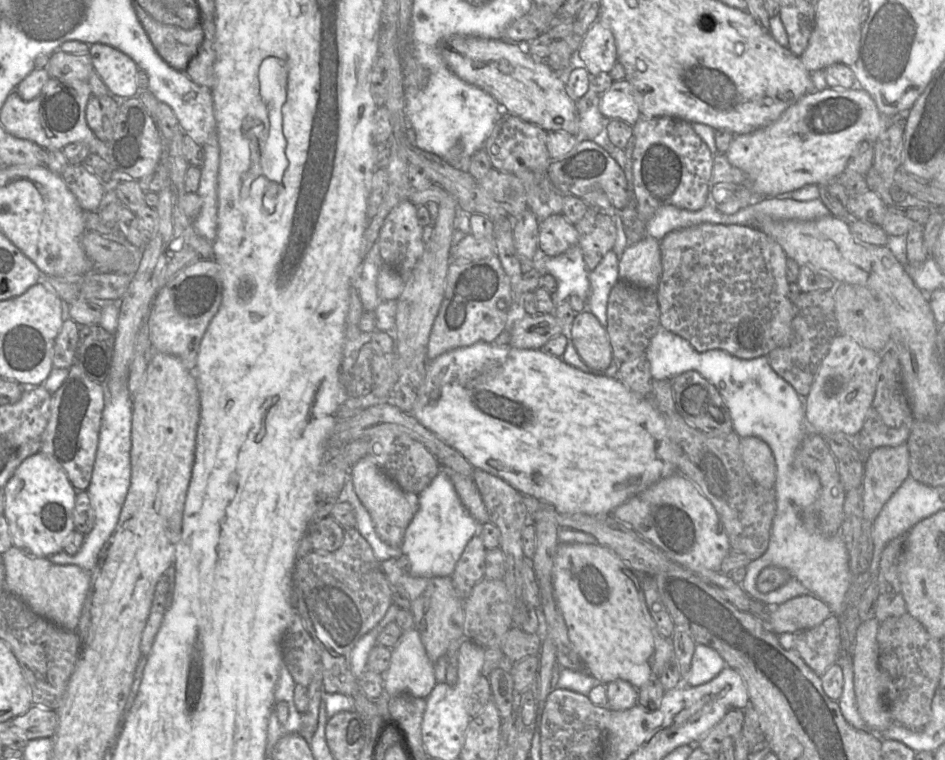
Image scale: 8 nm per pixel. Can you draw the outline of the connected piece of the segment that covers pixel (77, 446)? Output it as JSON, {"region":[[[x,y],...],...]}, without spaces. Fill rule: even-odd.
{"region":[[[75,361],[68,370],[64,383],[51,395],[49,419],[40,452],[63,468],[76,491],[85,491],[90,484],[95,462],[105,405],[105,386],[89,379]]]}

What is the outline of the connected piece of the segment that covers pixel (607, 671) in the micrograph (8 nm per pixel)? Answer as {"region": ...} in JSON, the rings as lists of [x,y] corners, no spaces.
{"region":[[[559,543],[557,547],[552,572],[552,582],[556,594],[557,603],[559,605],[559,608],[562,612],[562,615],[568,628],[569,639],[573,644],[576,652],[585,662],[588,672],[604,685],[614,680],[622,679],[632,684],[635,688],[639,689],[649,680],[655,677],[659,677],[666,662],[674,656],[674,648],[672,646],[671,639],[667,639],[659,633],[656,624],[648,610],[644,591],[640,584],[638,574],[646,573],[638,573],[637,571],[633,570],[609,548],[602,546],[599,543]]]}

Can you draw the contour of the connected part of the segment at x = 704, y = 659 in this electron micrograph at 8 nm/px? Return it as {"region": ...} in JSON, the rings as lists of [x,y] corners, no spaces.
{"region":[[[696,644],[691,668],[683,683],[693,687],[705,684],[718,676],[725,666],[724,659],[716,650]]]}

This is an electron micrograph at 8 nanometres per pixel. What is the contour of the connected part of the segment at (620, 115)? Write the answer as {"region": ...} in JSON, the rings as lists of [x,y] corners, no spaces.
{"region":[[[627,80],[614,81],[611,87],[600,95],[600,113],[606,120],[619,119],[633,126],[642,116],[634,87]]]}

